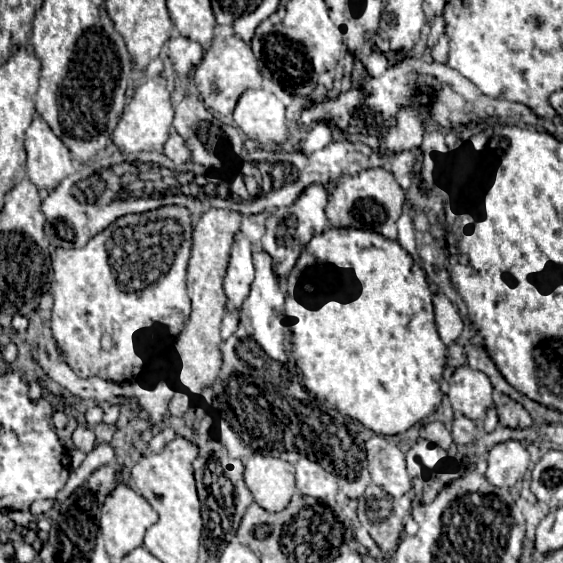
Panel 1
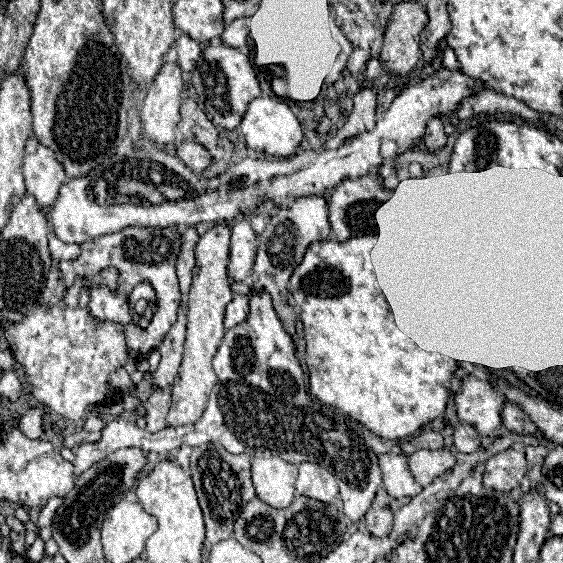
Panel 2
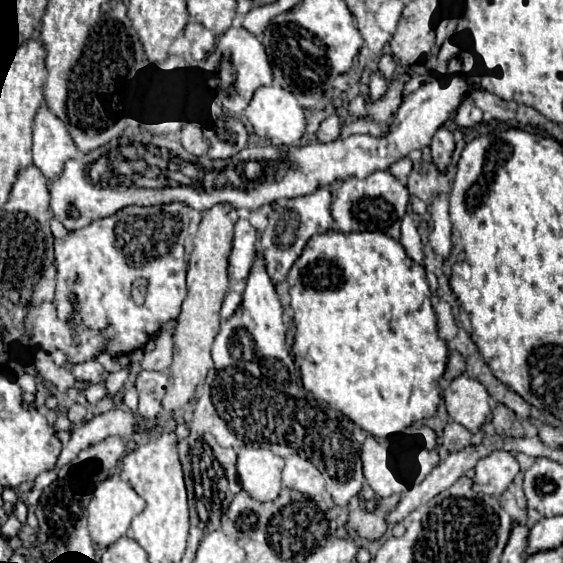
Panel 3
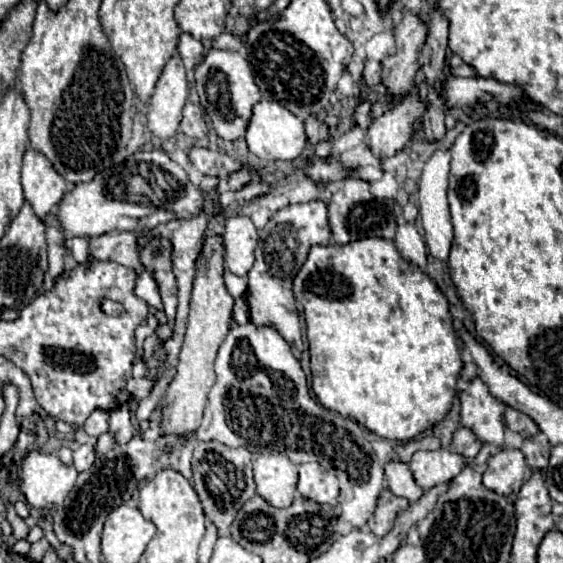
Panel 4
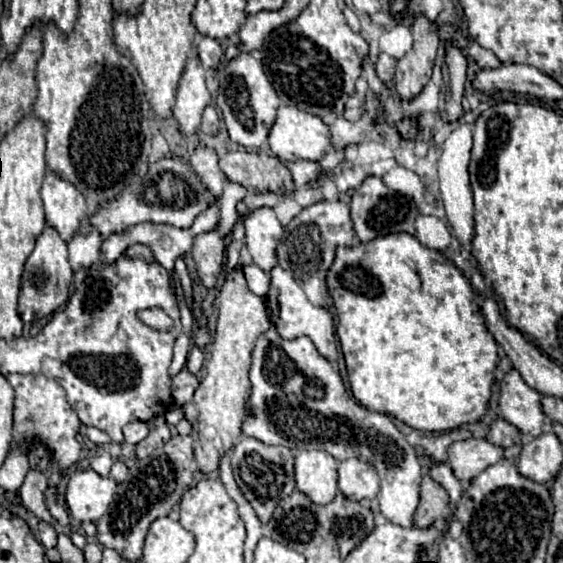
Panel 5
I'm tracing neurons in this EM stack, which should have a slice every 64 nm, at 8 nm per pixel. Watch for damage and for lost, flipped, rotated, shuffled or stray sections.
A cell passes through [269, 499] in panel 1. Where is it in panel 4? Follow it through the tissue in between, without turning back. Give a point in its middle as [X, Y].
[275, 477]

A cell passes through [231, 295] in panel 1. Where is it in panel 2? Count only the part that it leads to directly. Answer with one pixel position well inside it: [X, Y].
[243, 249]

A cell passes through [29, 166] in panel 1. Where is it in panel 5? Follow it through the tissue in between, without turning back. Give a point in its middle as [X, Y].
[64, 205]

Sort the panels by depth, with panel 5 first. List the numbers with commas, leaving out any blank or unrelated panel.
5, 4, 2, 3, 1

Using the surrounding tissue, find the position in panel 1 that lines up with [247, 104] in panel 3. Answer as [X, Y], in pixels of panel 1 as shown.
[237, 113]

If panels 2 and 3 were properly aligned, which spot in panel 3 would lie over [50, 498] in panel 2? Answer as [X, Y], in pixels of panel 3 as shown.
[38, 478]

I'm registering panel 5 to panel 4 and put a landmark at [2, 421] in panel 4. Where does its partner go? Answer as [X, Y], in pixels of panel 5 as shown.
[37, 434]

